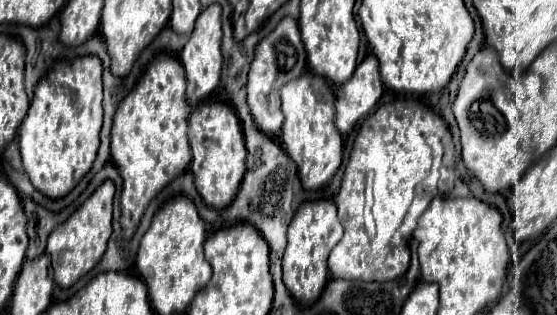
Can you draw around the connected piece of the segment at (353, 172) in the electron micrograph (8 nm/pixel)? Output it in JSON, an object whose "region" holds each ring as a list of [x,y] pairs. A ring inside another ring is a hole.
{"region":[[[415,99],[397,100],[380,105],[361,125],[355,145],[345,167],[341,189],[335,195],[339,209],[339,221],[345,229],[343,239],[331,249],[329,271],[337,279],[361,279],[361,281],[393,281],[409,269],[407,245],[391,245],[395,229],[401,225],[413,197],[415,187],[431,171],[431,147],[425,141],[425,133],[441,137],[443,147],[453,147],[449,125],[431,111],[429,105]],[[375,169],[373,207],[369,215],[363,215],[367,193],[367,171]]]}

